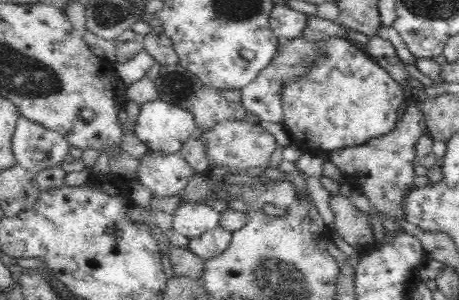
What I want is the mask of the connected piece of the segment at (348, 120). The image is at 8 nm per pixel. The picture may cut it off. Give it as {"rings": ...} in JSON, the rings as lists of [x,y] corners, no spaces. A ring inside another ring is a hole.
{"rings":[[[326,36],[314,42],[314,46],[318,56],[306,74],[292,76],[292,82],[282,82],[280,90],[284,128],[292,140],[310,154],[326,154],[362,146],[372,138],[390,134],[398,126],[408,104],[400,82],[344,38]]]}

